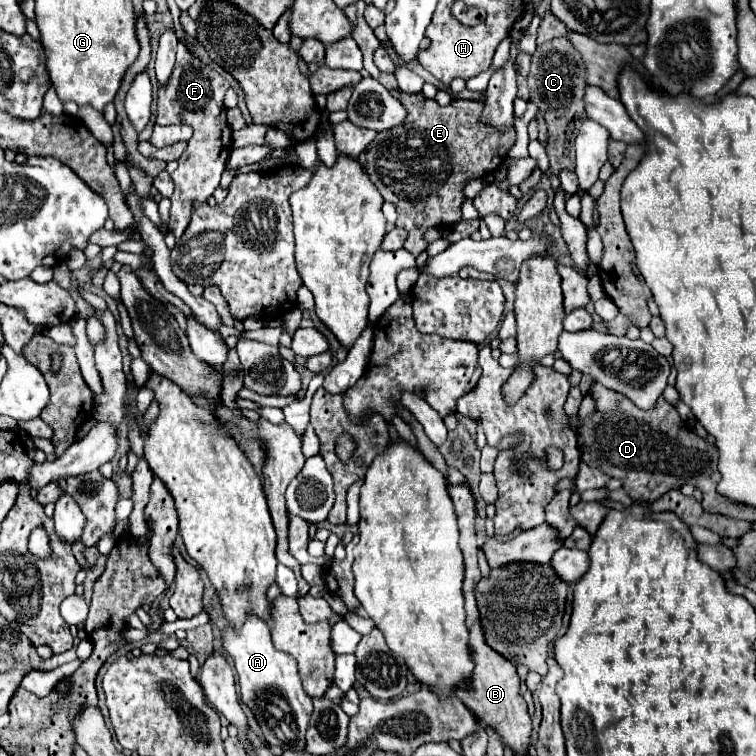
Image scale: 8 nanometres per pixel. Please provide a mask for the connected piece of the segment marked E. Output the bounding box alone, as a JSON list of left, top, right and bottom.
[358,93,516,257]

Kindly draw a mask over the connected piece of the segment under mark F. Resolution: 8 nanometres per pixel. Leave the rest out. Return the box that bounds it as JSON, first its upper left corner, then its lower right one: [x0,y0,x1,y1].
[158,45,232,239]

